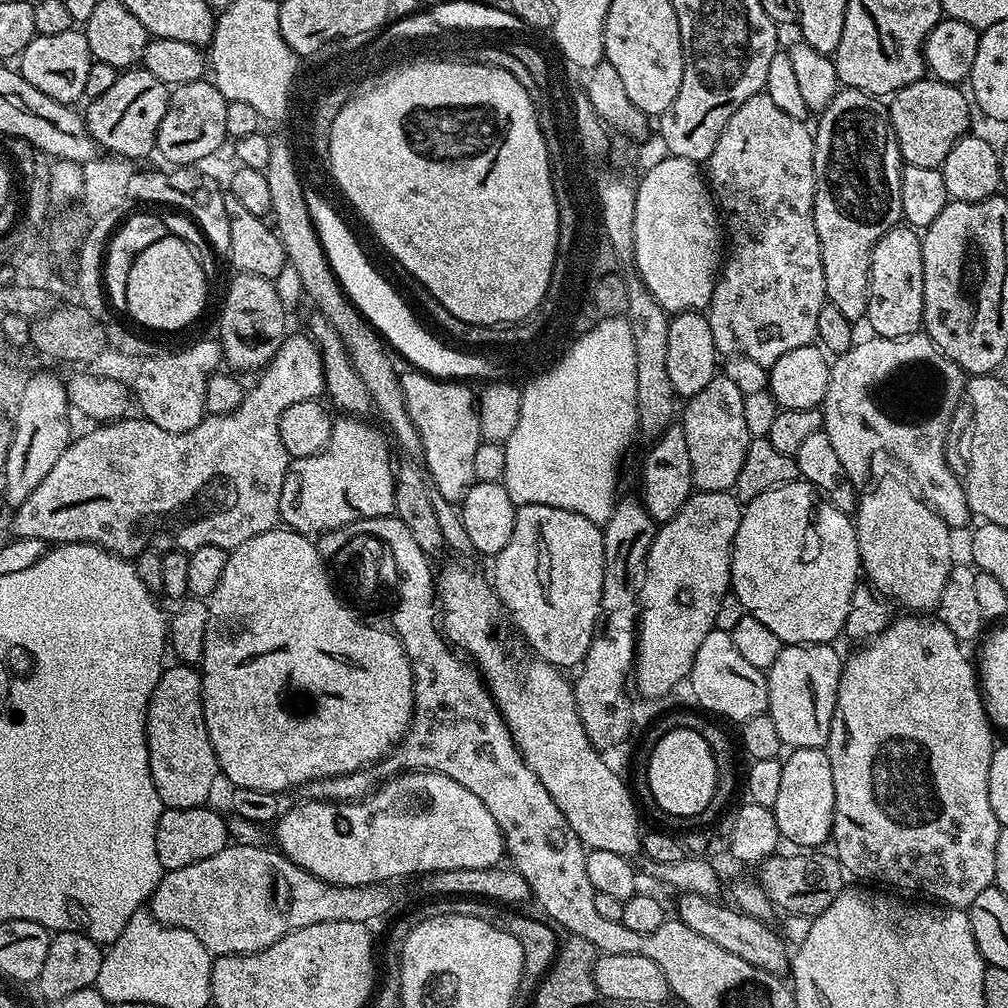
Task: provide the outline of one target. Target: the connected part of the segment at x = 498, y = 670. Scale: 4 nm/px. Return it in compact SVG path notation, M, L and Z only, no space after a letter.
M456 562L456 563L460 563L460 564L448 564L445 566L444 569L441 570L441 572L439 569L438 575L436 576L436 594L438 597L438 612L439 612L438 623L443 631L444 639L447 640L449 644L452 645L453 649L459 650L461 653L463 653L463 655L465 657L467 657L467 659L469 661L471 661L471 663L474 665L476 671L480 673L484 683L488 685L489 692L492 693L492 701L495 702L496 708L502 714L502 718L506 722L506 726L508 727L508 729L510 730L510 734L512 735L512 741L514 743L516 743L516 748L522 754L522 758L526 762L526 766L530 766L530 770L534 770L534 774L538 774L538 782L542 782L542 786L546 786L546 790L550 794L550 798L554 798L554 802L558 806L558 810L562 810L562 814L566 814L566 822L570 822L570 826L574 830L574 834L578 834L578 838L580 839L580 841L582 843L584 843L584 845L587 846L589 849L597 848L598 850L610 850L614 854L622 854L623 856L627 856L629 858L635 857L637 855L637 853L639 853L641 851L640 838L641 838L642 832L641 832L641 828L640 828L640 820L638 817L636 817L636 810L638 811L638 804L637 804L637 801L634 799L633 789L631 787L629 787L629 785L627 783L626 783L626 785L624 785L623 778L620 777L619 774L616 773L615 770L612 769L611 766L608 765L607 762L604 761L603 758L600 757L598 753L596 753L596 752L599 752L597 745L594 745L590 742L590 738L588 737L588 735L586 734L586 730L582 726L582 718L578 714L578 706L576 705L576 693L574 691L573 685L570 683L570 680L567 680L567 678L564 677L567 675L565 675L565 673L563 671L561 671L561 669L556 668L553 664L547 664L545 662L545 660L538 660L538 659L536 659L535 656L533 656L531 654L525 654L525 656L519 656L519 654L516 652L508 652L507 646L504 645L503 642L500 641L498 637L496 637L496 623L499 622L500 616L501 616L501 620L502 620L502 605L500 603L499 598L496 596L495 588L492 587L491 583L489 583L489 581L487 579L485 579L485 577L483 580L482 577L475 576L475 574L472 573L471 570L468 569L466 565L464 565L467 563L464 563L464 562Z

